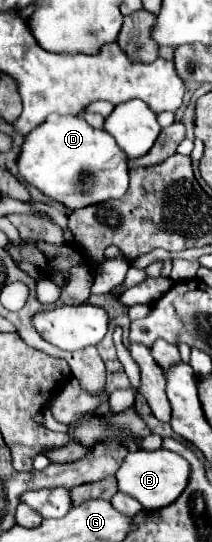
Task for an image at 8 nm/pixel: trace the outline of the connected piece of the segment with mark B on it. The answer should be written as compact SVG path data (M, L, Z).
M138 450L138 452L130 452L122 466L116 472L116 480L118 480L118 488L130 496L134 496L146 510L160 510L164 506L170 506L186 488L188 480L190 480L190 464L166 450Z

